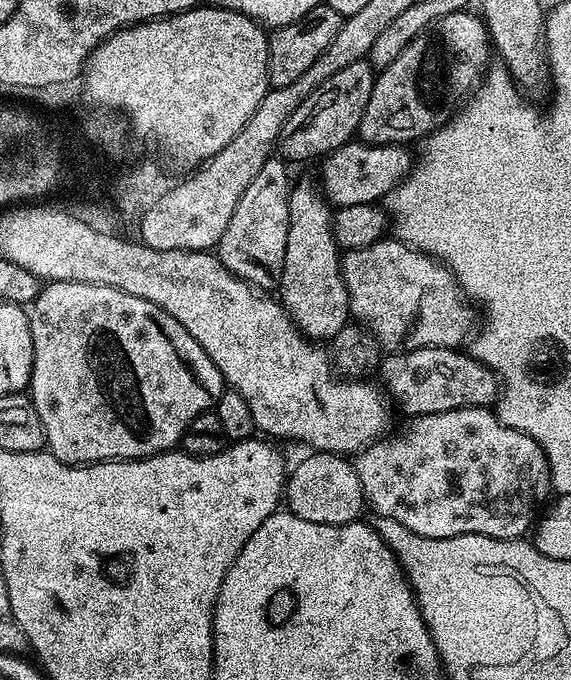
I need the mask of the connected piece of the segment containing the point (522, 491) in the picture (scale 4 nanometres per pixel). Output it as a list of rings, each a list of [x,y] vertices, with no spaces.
[[[492,408],[442,410],[438,414],[411,417],[407,422],[409,424],[401,432],[396,432],[393,436],[385,435],[377,440],[375,444],[369,444],[354,460],[358,482],[362,482],[367,507],[369,509],[373,508],[373,513],[376,516],[385,516],[394,522],[402,522],[402,526],[406,526],[406,530],[414,530],[414,534],[422,534],[422,538],[450,538],[462,534],[482,534],[499,540],[514,540],[523,537],[525,535],[524,531],[528,527],[529,531],[537,523],[538,517],[545,507],[544,499],[547,498],[548,492],[553,491],[548,459],[544,453],[544,448],[537,440],[503,424]]]

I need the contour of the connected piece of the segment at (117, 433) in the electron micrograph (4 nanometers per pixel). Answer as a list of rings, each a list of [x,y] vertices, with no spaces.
[[[53,280],[45,283],[28,312],[30,334],[34,338],[34,366],[32,367],[32,383],[30,395],[34,410],[38,410],[38,418],[42,418],[44,439],[47,451],[57,456],[64,464],[99,464],[101,460],[141,460],[144,456],[157,456],[179,445],[184,432],[204,412],[215,409],[219,398],[226,391],[226,385],[218,366],[210,362],[206,350],[186,334],[186,326],[175,320],[166,310],[162,310],[154,302],[146,302],[146,298],[134,298],[134,294],[126,294],[117,288],[101,284],[83,284],[69,280]]]

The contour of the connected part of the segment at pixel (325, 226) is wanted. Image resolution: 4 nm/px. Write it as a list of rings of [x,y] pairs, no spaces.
[[[297,183],[289,194],[289,234],[286,237],[285,264],[278,283],[278,299],[307,339],[328,342],[342,330],[344,324],[349,323],[348,291],[344,285],[344,276],[340,273],[342,252],[332,233],[333,209],[324,199],[323,191],[315,183],[312,184]]]

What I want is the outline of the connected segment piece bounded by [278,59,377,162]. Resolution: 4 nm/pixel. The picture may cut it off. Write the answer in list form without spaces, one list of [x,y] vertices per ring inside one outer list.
[[[362,59],[354,62],[354,66],[346,66],[346,70],[338,70],[334,78],[326,78],[326,82],[290,114],[290,122],[286,122],[278,141],[279,155],[288,162],[308,160],[311,156],[323,158],[338,146],[349,143],[357,135],[362,114],[366,114],[366,102],[370,102],[376,77],[372,65]]]

